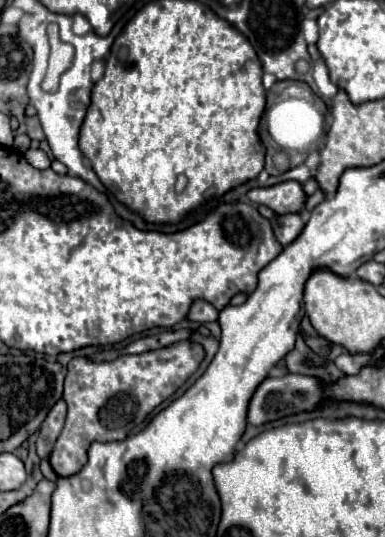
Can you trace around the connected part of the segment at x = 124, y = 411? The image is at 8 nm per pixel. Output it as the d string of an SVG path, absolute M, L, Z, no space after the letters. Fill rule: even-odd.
M189 341L141 355L119 355L113 361L101 363L85 357L71 359L63 393L69 413L49 457L55 473L59 477L75 475L87 463L87 449L93 441L123 441L195 373L201 361L203 347Z

